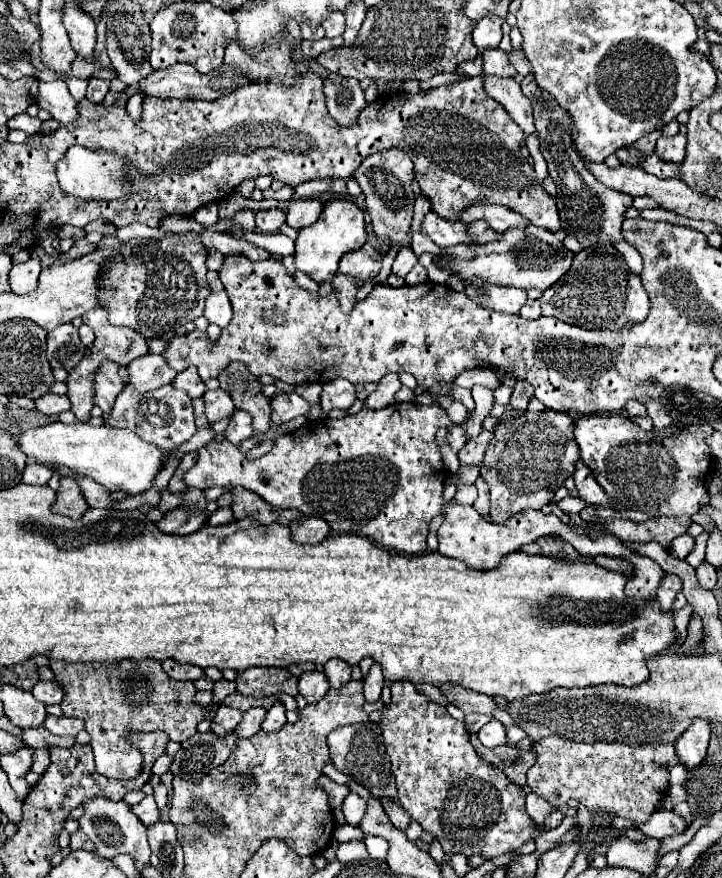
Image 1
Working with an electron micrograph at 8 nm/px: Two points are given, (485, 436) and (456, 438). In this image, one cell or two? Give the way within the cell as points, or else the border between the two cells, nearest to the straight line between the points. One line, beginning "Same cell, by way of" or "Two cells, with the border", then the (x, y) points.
Two cells, with the border (457, 452), (467, 443), (467, 440), (469, 440), (469, 438)

